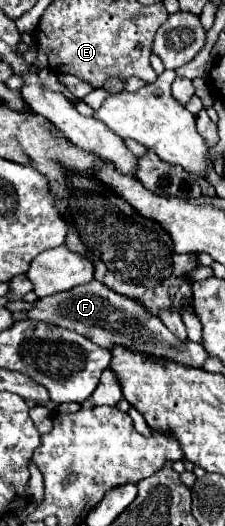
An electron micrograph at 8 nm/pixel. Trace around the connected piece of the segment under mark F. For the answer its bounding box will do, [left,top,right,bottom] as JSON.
[29,280,207,368]

